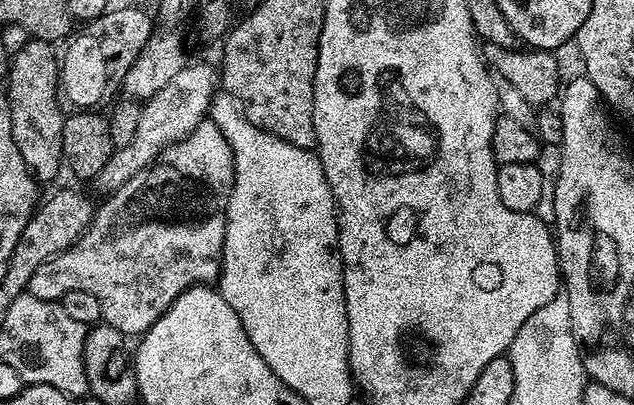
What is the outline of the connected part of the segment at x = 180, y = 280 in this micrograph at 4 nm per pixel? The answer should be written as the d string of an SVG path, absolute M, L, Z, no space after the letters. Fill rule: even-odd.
M211 119L200 121L198 127L194 127L194 131L190 131L190 135L186 135L181 141L161 149L159 158L153 161L151 165L148 165L142 171L138 171L138 175L134 175L126 183L122 183L122 187L111 190L105 196L108 198L101 205L99 202L99 205L95 208L88 230L69 249L56 254L48 261L44 261L42 267L38 267L38 271L34 271L34 275L30 275L27 293L38 299L59 301L60 296L66 291L90 291L90 295L94 295L94 299L98 299L100 304L100 316L103 324L114 327L119 333L125 335L133 335L132 333L142 335L150 327L154 327L154 323L158 323L158 319L171 307L174 299L178 299L178 295L182 295L192 285L206 285L219 278L220 254L224 252L228 197L232 193L232 180L235 174L232 148L226 139L226 135L222 135L222 131Z

